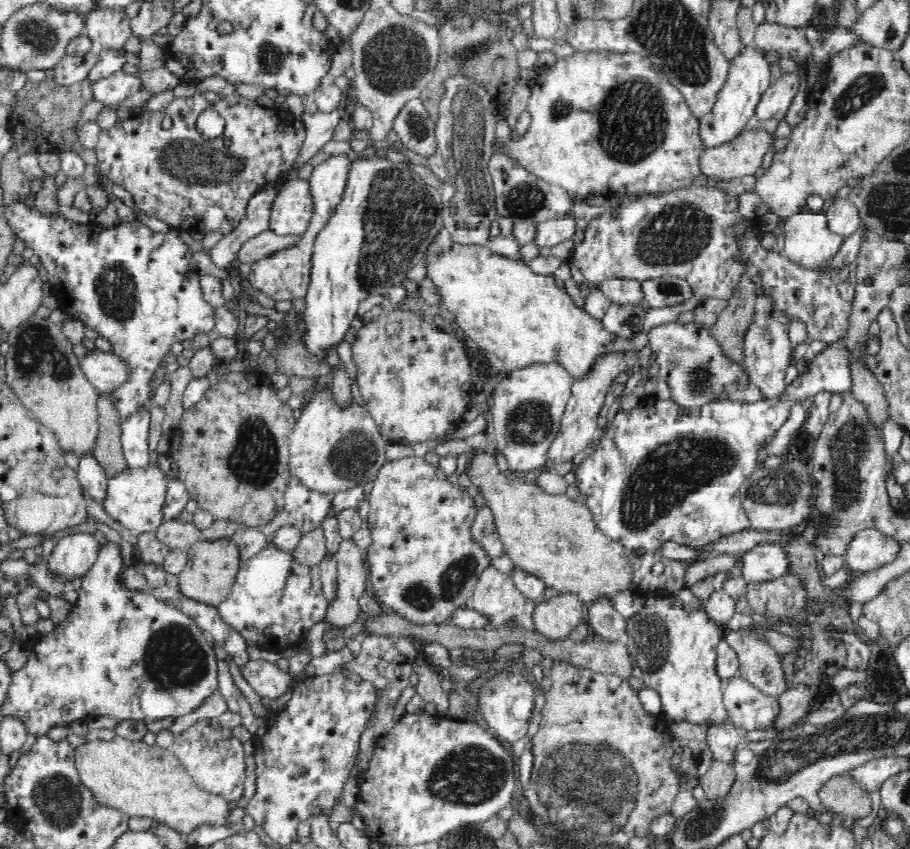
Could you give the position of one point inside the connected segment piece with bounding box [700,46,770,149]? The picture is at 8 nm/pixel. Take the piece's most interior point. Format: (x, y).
(736, 103)

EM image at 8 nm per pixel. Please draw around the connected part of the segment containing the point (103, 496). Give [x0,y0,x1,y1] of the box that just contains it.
[76,454,109,508]

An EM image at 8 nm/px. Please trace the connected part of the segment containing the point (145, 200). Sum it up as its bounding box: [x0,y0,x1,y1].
[96,94,305,235]

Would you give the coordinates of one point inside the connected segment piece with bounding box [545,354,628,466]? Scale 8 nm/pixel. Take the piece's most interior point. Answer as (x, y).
(578, 427)

